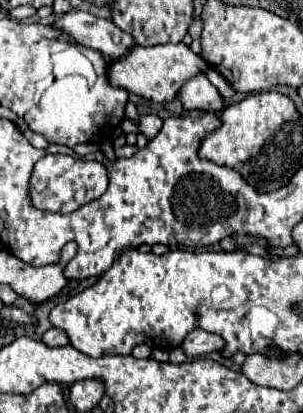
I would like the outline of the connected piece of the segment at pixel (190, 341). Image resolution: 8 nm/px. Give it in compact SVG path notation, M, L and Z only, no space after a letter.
M194 330L186 336L184 344L182 344L186 356L200 356L200 354L210 354L214 350L222 350L224 348L224 338L220 338L218 334L206 332L206 330Z

